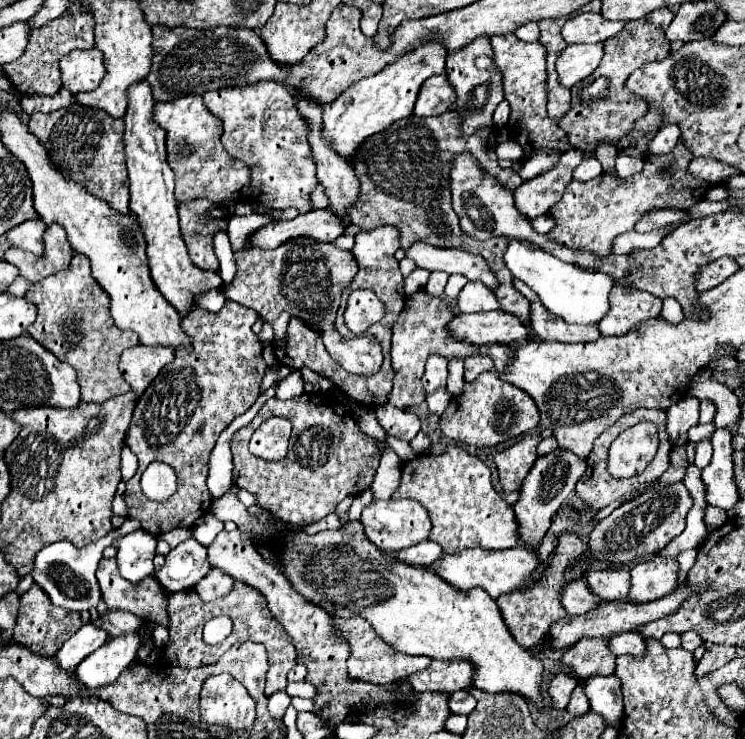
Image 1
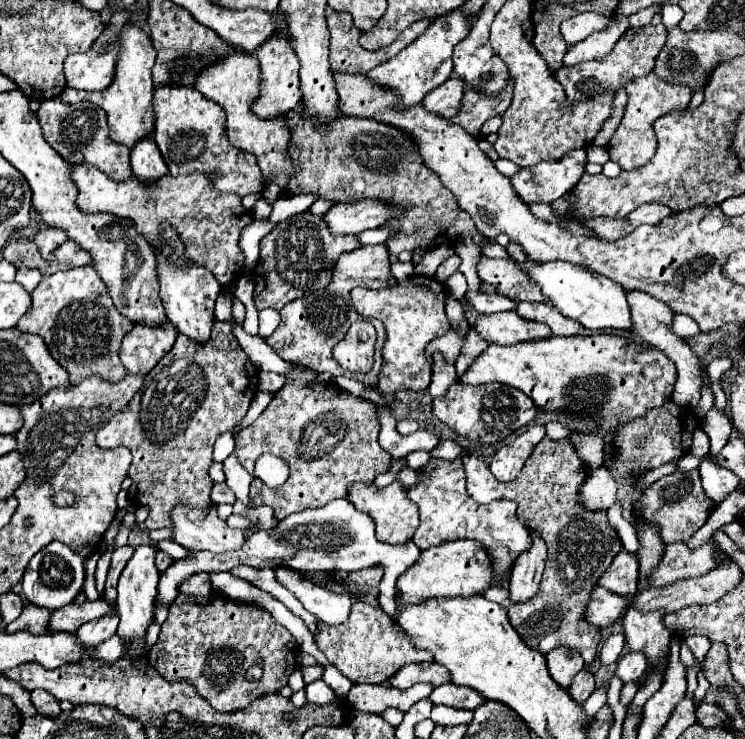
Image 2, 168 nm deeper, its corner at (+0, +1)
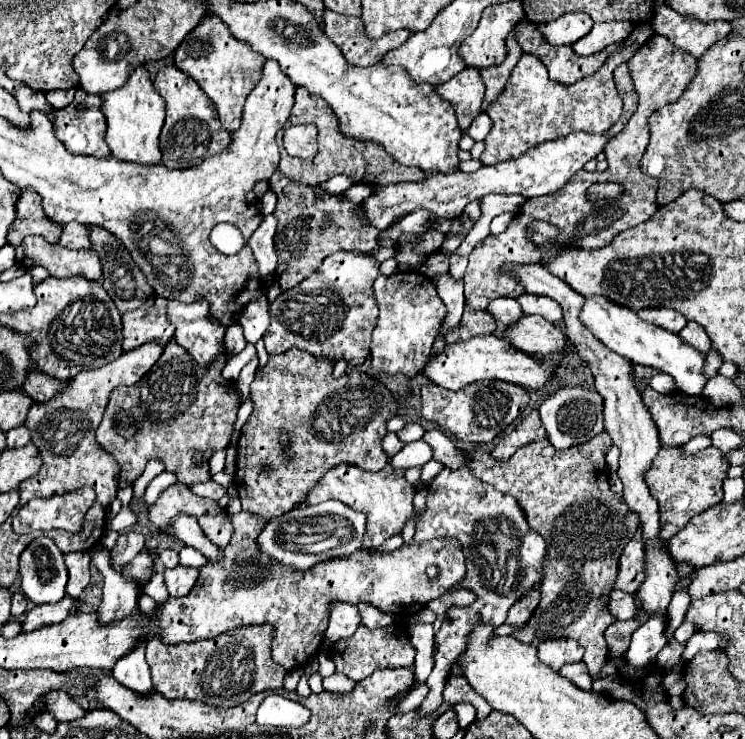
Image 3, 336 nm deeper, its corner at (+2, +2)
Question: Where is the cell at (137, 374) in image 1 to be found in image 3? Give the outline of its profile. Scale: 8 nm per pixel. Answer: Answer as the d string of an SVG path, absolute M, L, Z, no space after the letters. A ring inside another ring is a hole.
M157 297L147 301L147 305L135 309L135 311L129 311L123 315L123 351L131 351L131 349L137 349L145 343L159 343L159 345L167 345L173 337L173 325L167 321L165 317L167 313L167 299L165 297Z

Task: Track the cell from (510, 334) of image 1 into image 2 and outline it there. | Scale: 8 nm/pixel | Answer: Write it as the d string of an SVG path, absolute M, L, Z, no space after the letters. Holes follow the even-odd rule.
M515 310L501 314L483 314L475 322L475 330L479 330L479 334L493 344L519 344L551 338L551 328L547 324L525 320Z

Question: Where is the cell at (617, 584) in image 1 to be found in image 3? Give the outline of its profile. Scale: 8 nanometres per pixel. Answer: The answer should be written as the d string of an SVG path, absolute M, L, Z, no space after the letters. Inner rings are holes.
M631 541L625 545L625 549L621 553L619 573L617 573L613 589L625 591L625 593L635 593L643 579L645 579L645 575L643 575L643 541Z

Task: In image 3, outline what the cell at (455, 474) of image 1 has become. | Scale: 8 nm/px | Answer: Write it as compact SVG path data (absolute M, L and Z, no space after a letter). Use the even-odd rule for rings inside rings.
M445 467L427 485L425 511L421 515L417 515L417 519L415 519L415 537L413 539L415 541L429 541L429 539L439 539L439 537L455 537L455 539L461 541L461 547L463 547L463 553L465 553L467 577L457 587L467 587L467 589L475 591L477 593L477 601L471 607L465 607L465 609L449 609L449 613L447 613L447 617L443 621L443 627L435 635L439 651L437 651L437 657L435 657L435 667L433 667L433 671L429 675L429 681L427 681L429 693L425 695L423 703L417 707L417 717L415 719L429 717L429 715L433 715L441 707L441 703L443 703L441 691L443 691L443 685L447 681L447 669L457 659L457 655L465 649L467 633L471 631L471 625L475 621L479 621L479 619L485 621L485 623L491 623L495 627L503 625L509 607L519 597L523 597L533 585L541 583L541 561L545 557L545 547L547 547L545 539L527 525L525 513L519 507L519 503L513 497L495 491L489 483L483 483L477 477L473 477L473 473L467 467L461 467L457 471L451 471L451 469Z

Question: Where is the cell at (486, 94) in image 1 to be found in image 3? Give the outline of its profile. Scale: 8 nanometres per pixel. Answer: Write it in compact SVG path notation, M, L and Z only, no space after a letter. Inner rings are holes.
M507 1L489 5L477 29L459 47L459 57L467 67L483 69L503 63L505 59L505 37L515 23L523 19L521 1Z

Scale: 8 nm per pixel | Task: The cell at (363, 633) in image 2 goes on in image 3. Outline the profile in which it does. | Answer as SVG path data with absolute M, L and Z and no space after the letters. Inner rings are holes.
M397 623L371 629L369 643L365 643L365 625L359 625L359 629L351 637L347 637L347 641L337 641L335 645L331 645L327 655L335 661L337 673L343 673L353 681L361 681L377 669L397 669L415 663L415 647L407 637L407 627Z

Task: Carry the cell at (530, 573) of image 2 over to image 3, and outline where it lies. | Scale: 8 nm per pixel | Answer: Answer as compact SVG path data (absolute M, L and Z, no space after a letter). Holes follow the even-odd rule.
M533 587L531 593L523 595L523 599L519 599L507 613L507 623L511 625L525 625L533 613L533 609L539 603L539 589Z

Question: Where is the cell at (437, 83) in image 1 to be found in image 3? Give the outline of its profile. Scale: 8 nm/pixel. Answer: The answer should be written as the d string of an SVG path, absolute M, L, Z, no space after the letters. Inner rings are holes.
M465 67L461 73L457 73L451 81L435 87L437 95L443 97L445 101L451 103L459 117L459 127L465 131L471 121L479 115L481 111L481 101L483 101L483 81L479 77L477 69Z

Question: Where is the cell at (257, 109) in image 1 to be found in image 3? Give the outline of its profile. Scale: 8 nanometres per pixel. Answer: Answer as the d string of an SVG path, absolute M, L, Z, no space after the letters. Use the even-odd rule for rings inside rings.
M207 15L191 33L187 33L185 41L175 49L173 57L175 57L175 67L191 75L191 79L195 79L199 87L207 93L207 97L213 101L221 117L221 125L229 133L235 133L241 125L245 95L251 91L251 87L257 85L265 57L253 53L247 43L237 41L229 33L227 25L223 25L223 21L219 21L213 15Z

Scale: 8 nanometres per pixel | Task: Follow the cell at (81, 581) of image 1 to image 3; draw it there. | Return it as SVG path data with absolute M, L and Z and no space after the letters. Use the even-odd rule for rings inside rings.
M37 537L19 559L21 591L33 605L59 603L69 581L61 549L49 537Z

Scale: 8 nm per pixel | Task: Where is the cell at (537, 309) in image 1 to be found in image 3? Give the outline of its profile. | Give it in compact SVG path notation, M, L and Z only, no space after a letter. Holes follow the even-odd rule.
M523 293L517 301L523 307L525 315L541 315L541 317L545 317L547 321L551 321L555 325L563 321L563 309L559 309L559 303L555 303L553 299Z

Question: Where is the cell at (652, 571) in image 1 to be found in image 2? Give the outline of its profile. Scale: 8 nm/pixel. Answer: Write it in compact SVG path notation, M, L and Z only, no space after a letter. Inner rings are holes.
M713 540L697 550L689 550L685 542L667 544L663 562L653 572L653 586L657 588L669 582L677 582L681 578L693 578L711 572L717 566L715 548L717 544Z

